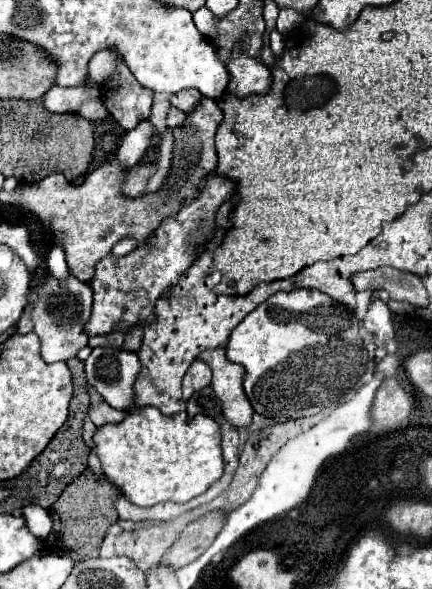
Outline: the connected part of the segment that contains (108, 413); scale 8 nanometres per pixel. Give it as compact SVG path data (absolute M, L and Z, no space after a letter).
M106 402L90 408L90 420L96 424L96 426L106 426L106 424L118 424L124 420L126 412L122 410L116 410L116 408L110 408Z

